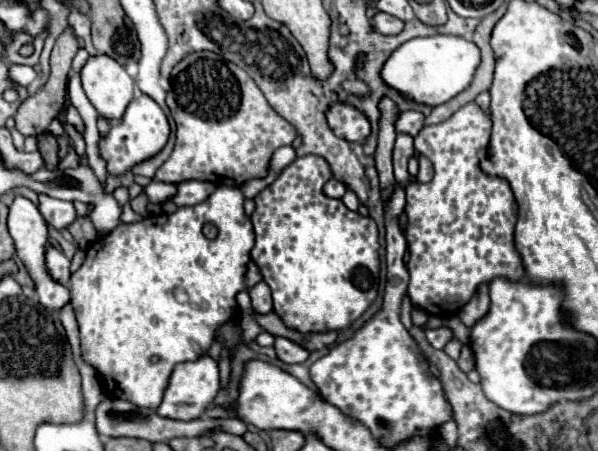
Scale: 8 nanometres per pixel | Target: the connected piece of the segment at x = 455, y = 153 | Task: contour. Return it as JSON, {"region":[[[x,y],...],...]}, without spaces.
{"region":[[[475,102],[461,106],[451,118],[423,126],[423,130],[415,136],[415,150],[425,154],[435,168],[435,176],[431,182],[421,184],[411,180],[405,186],[407,192],[407,242],[409,242],[409,290],[407,296],[415,308],[429,312],[431,316],[447,318],[457,314],[463,304],[475,294],[481,282],[491,282],[497,276],[505,276],[509,280],[521,280],[525,276],[523,260],[513,242],[513,230],[517,222],[515,214],[515,198],[511,186],[501,176],[485,174],[479,166],[479,154],[487,152],[491,138],[491,116],[485,114]]]}

